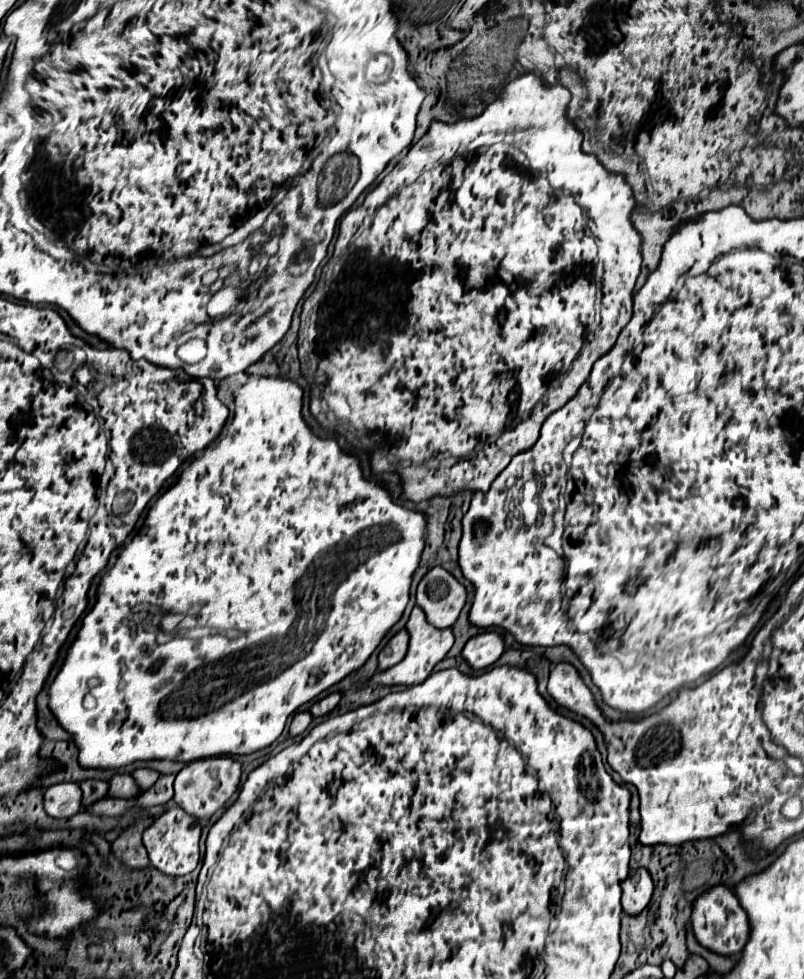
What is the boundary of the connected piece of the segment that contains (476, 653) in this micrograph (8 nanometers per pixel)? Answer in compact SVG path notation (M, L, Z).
M485 631L471 637L461 655L473 669L485 669L493 665L503 653L503 637L495 631Z

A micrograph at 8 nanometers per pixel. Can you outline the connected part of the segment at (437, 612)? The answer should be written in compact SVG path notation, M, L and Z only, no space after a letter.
M433 567L417 585L417 605L439 629L451 627L467 599L465 587L443 567Z

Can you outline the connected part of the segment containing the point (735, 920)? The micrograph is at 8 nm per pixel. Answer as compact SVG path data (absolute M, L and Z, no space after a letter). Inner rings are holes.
M713 887L713 891L705 891L705 895L699 895L693 901L691 911L691 927L697 937L697 941L721 955L735 955L741 951L741 947L747 943L749 937L749 919L747 913L741 909L737 897L727 887Z

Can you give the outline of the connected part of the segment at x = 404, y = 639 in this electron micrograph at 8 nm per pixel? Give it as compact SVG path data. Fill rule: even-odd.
M401 629L397 635L393 635L379 653L379 669L383 671L383 669L397 665L407 653L407 643L409 643L409 633L405 629Z

